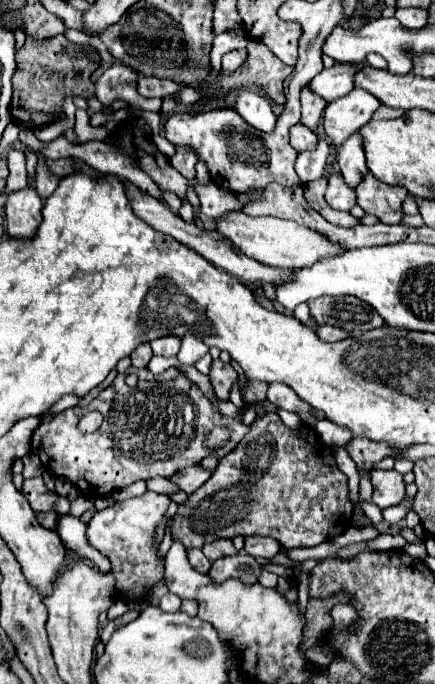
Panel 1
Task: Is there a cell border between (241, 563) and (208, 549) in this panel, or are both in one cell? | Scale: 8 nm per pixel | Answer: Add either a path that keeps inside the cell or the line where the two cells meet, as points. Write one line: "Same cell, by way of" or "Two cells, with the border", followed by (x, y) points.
Two cells, with the border (213, 562), (215, 562), (215, 560), (219, 560), (219, 558), (232, 556), (238, 554), (239, 552)

